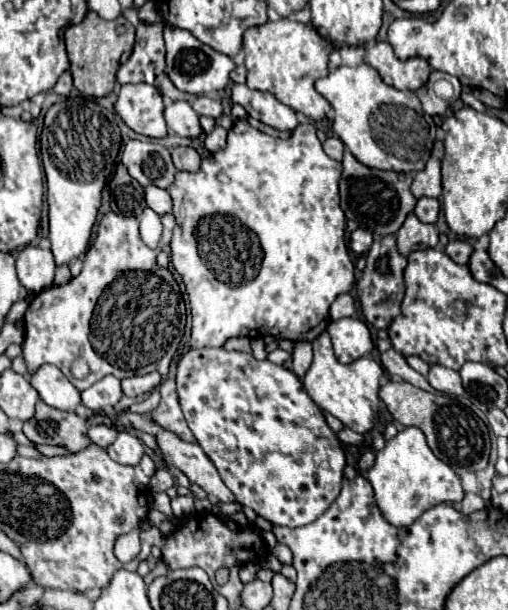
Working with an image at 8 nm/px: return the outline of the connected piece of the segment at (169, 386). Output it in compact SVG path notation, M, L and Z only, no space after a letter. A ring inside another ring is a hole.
M167 379L159 385L159 391L161 391L161 403L159 407L149 413L149 417L161 425L163 429L175 433L177 437L181 437L183 441L189 441L189 443L197 443L197 439L193 437L185 417L183 417L183 411L179 407L179 397L177 397L177 389L175 389L175 379Z

